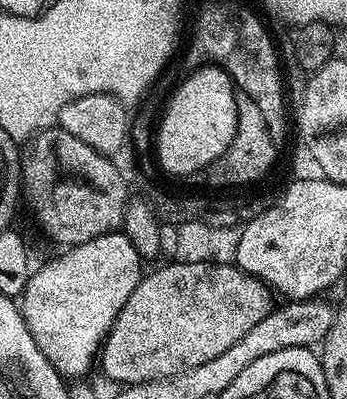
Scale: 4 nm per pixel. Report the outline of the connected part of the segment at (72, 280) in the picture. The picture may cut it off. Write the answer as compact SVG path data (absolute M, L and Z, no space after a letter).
M122 232L97 236L85 244L62 252L64 254L49 259L40 270L38 267L32 273L21 295L21 309L25 324L37 348L41 348L45 360L49 360L49 364L53 364L55 371L64 379L82 379L87 374L86 370L96 365L97 355L117 312L125 308L125 300L129 300L129 296L133 296L133 288L137 288L141 277L141 259L137 248L133 248L131 241Z

